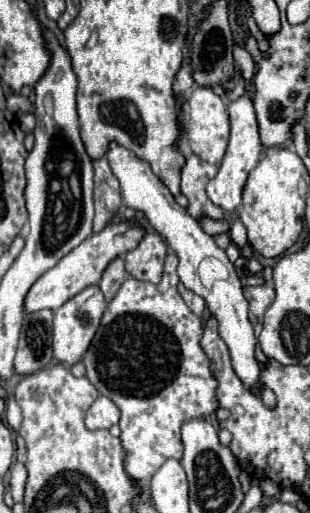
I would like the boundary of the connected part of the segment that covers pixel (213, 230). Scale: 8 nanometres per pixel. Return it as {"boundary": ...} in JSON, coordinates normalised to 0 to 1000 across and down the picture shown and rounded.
{"boundary":[[[642,429],[648,444],[661,444],[668,456],[706,456],[706,452],[739,452],[739,437],[719,429],[719,433],[694,433],[694,429]]]}

